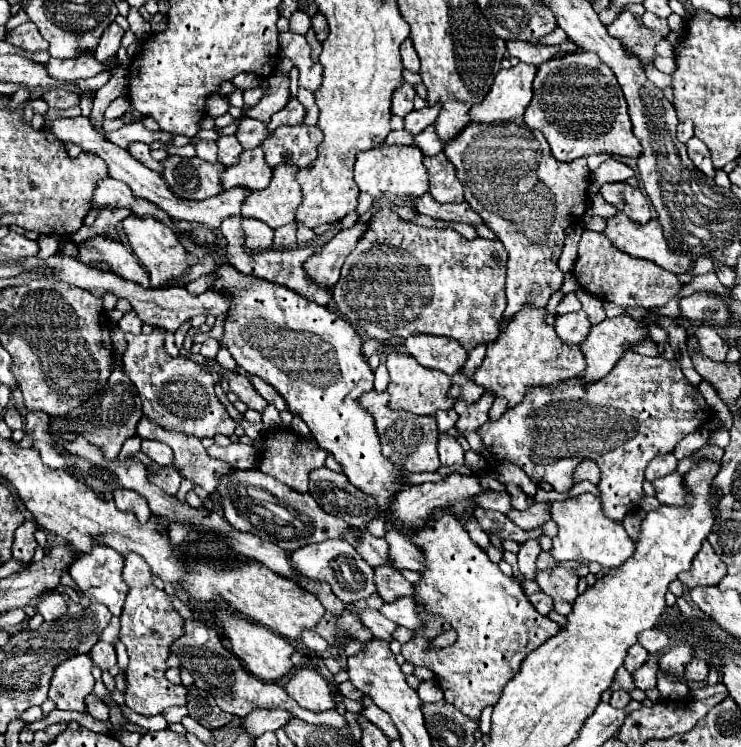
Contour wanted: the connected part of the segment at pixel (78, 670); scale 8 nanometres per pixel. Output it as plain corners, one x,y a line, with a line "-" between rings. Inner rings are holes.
73,655
55,667
51,687
49,687
49,697
57,703
57,709
85,713
83,699
85,699
85,695
89,695
93,691
93,685
95,685
95,679
91,675
91,659
87,655

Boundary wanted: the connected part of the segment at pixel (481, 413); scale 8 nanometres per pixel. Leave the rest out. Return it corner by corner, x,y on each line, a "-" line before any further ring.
487,393
483,395
483,401
475,403
475,405
463,405
463,401
459,399
453,409
459,413
459,421
455,425
455,429
459,433
467,433
467,431
477,431
483,423
487,423
487,413
489,407
493,403
493,397
487,397

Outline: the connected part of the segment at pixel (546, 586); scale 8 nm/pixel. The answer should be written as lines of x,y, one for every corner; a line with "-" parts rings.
555,567
555,569
545,569
537,571
537,585
541,587
543,593
547,593
553,603
555,611
561,615
569,615
573,611
573,605
577,599
577,573
573,569
565,567

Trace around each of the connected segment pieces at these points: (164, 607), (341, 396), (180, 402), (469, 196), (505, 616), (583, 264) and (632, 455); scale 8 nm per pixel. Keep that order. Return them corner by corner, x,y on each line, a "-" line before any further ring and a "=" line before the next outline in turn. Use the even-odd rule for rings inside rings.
127,553
125,555
125,565
123,565
123,581
129,585
129,593
127,593
127,601
123,607
123,615
121,615
121,641
127,647
129,664
125,670
125,678
127,681
127,691
125,691
125,703
131,711
141,713
141,715
157,715
163,713
169,707
177,707
177,705
185,705
185,695
187,689
183,685
173,685
171,681
167,681
167,677
163,675
167,671
167,657
169,657
169,645
175,637
179,637
179,633
183,633
183,617
173,609
169,597
165,591
155,589
151,583
151,567
147,565
147,561
137,555
137,553
=
221,265
221,269
217,269
217,281
213,287
233,297
221,337
221,343
229,349
233,359
247,373
255,373
271,383
285,397
289,411
301,415
301,419
311,429
315,441
343,465
343,473
347,475
347,479
355,483
361,491
371,493
379,501
381,509
387,509
387,501
391,501
391,497
395,495
397,481
403,477
403,473
399,473
399,467
387,463
387,459
381,455
373,417
357,403
357,397
374,387
374,373
363,355
363,337
331,309
301,297
289,287
243,275
231,265
=
159,329
149,335
145,333
125,335
129,347
123,355
123,367
127,377
139,391
143,415
167,431
181,431
187,435
195,435
199,439
215,437
217,433
231,437
237,423
229,417
225,405
217,399
213,391
215,383
211,373
201,371
197,379
193,379
191,373
199,369
195,363
189,363
189,367
181,371
181,357
169,357
169,353
163,347
163,337
165,335
=
521,117
491,125
469,123
459,135
447,141
445,155
457,169
457,179
465,189
465,201
497,233
497,239
509,253
503,331
507,321
525,307
543,309
551,293
561,287
563,271
557,259
561,257
565,229
573,221
579,221
587,205
591,171
585,157
571,163
557,161
545,137
529,129
=
439,513
439,521
435,521
427,533
415,533
411,541
415,541
427,557
427,569
423,571
423,579
415,585
417,595
413,599
419,605
419,613
425,609
431,613
431,619
427,619
431,621
431,629
417,633
413,641
401,647
401,653
413,665
429,667
445,699
473,721
479,721
481,711
499,701
499,683
507,683
515,677
523,657
563,627
533,609
515,577
503,575
455,517
-
449,625
457,629
457,641
449,649
425,653
427,639
435,637
435,627
447,629
=
585,231
579,241
579,255
573,263
573,273
577,283
589,291
591,295
611,301
621,307
663,307
671,299
679,297
681,289
685,287
677,273
667,271
651,261
629,257
627,253
615,249
607,237
601,237
601,233
=
627,349
615,367
597,383
587,383
583,377
563,381
563,385
551,385
551,389
531,389
527,401
517,409
507,409
499,421
483,425
479,435
483,439
483,457
491,463
511,461
519,465
533,483
547,481
559,493
569,493
575,485
573,471
583,459
595,459
601,469
601,481
597,485
599,499
605,517
621,523
623,517
635,511
645,497
643,481
647,463
665,453
673,453
677,443
697,431
707,419
711,419
711,407
697,385
691,385
681,371
677,359
665,359
663,355
645,357

